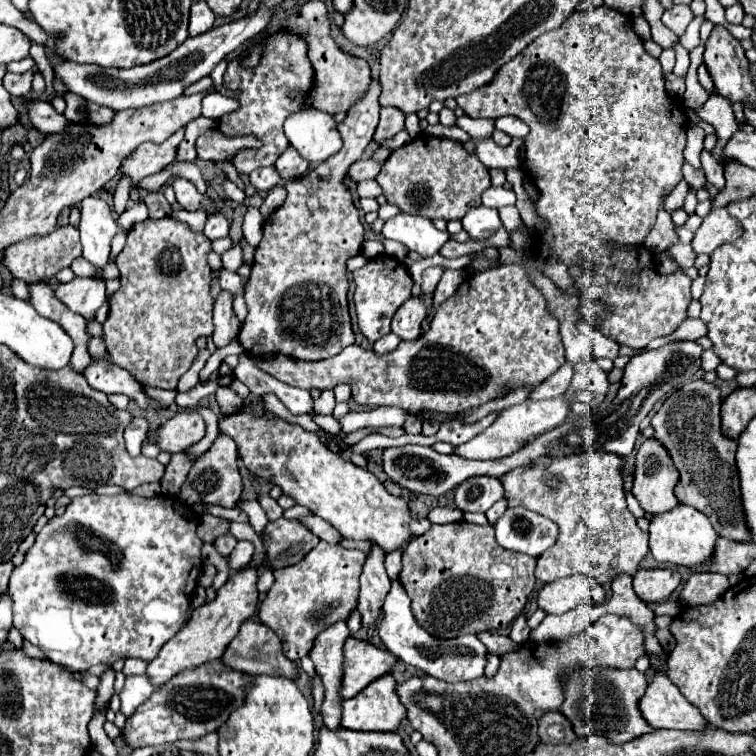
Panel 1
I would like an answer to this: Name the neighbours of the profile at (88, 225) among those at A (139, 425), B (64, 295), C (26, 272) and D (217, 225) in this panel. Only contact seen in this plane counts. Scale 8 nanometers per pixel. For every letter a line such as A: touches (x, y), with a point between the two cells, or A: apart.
A: apart
B: touches (98, 279)
C: touches (80, 242)
D: apart

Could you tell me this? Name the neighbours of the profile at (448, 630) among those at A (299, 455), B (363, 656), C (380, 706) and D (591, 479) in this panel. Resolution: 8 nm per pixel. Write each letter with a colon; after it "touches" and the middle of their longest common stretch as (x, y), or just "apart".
A: touches (418, 536)
B: apart
C: apart
D: touches (534, 569)

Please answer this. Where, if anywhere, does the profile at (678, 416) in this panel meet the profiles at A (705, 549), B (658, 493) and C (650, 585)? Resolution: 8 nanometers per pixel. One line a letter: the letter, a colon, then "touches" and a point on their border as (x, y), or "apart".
A: touches (703, 514)
B: touches (672, 463)
C: apart

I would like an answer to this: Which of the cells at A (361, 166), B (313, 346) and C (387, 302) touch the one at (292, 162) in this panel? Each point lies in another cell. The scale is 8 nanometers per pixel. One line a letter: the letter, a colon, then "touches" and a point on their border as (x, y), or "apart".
A: apart
B: touches (294, 179)
C: apart

